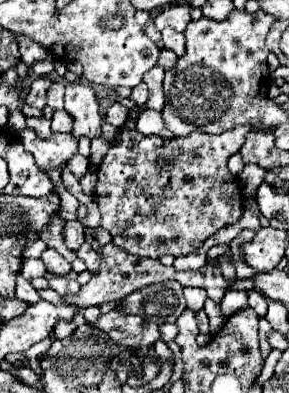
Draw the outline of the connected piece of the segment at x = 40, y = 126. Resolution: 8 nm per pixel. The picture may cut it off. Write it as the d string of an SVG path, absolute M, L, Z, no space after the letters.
M46 117L28 119L28 127L34 127L34 131L36 131L40 137L50 137L50 133L52 133L52 129L50 129L50 119L46 119Z

